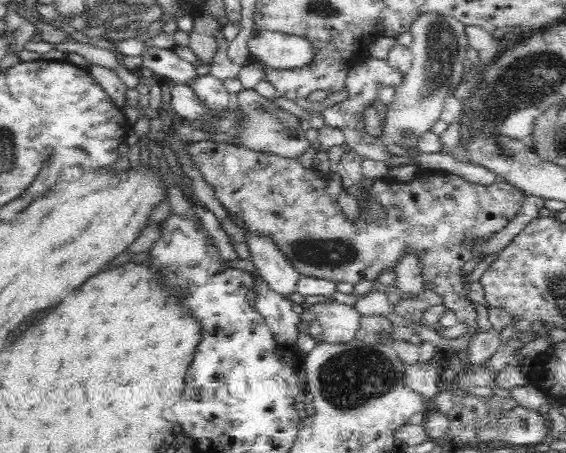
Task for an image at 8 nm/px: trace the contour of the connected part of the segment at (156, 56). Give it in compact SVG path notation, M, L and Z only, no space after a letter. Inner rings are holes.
M146 46L146 49L140 54L140 59L142 59L142 67L168 78L176 85L186 85L186 82L192 82L192 78L197 76L195 66L185 62L170 49Z

